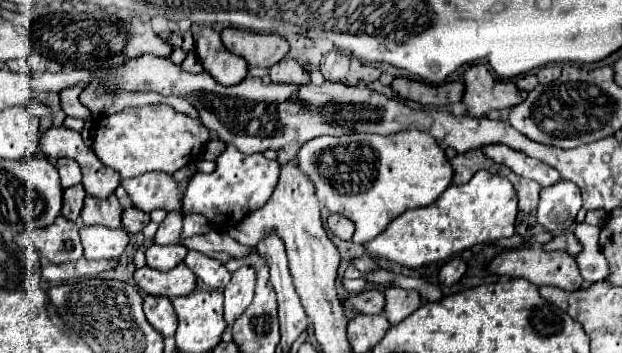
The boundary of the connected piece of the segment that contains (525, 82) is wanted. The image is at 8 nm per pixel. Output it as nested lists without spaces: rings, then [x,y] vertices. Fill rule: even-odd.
[[[534,72],[524,74],[524,76],[518,76],[518,78],[514,78],[514,82],[518,84],[518,88],[520,88],[520,90],[526,90],[526,92],[534,90],[534,88],[536,88],[536,84],[538,84],[538,80],[536,80]]]

